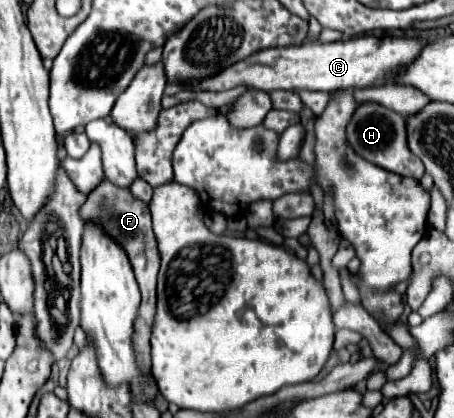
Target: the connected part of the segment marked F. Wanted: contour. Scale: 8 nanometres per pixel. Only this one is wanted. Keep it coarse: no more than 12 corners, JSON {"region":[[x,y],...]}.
{"region":[[102,180],[80,218],[130,258],[142,292],[134,346],[150,372],[160,268],[150,208]]}

